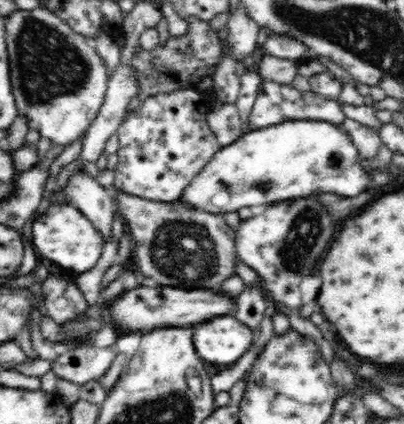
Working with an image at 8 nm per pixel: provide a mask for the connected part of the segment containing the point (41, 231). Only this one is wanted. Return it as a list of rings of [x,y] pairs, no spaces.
[[[52,202],[44,213],[33,219],[32,234],[33,248],[44,262],[77,274],[88,272],[96,266],[105,244],[102,233],[98,232],[93,222],[68,202]]]

